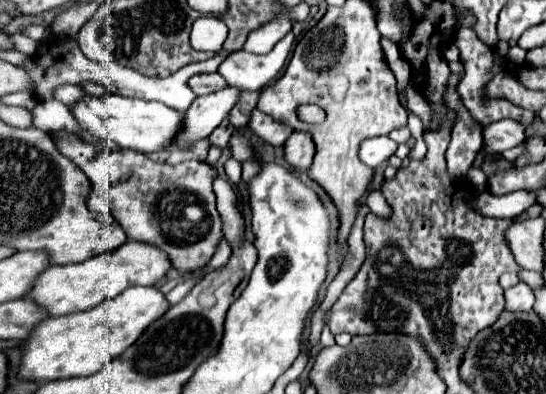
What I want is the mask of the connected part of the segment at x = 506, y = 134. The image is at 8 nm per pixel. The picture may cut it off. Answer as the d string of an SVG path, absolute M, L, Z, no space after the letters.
M514 119L494 121L488 127L484 127L482 135L484 135L484 147L482 147L482 151L478 153L478 157L476 157L474 165L472 165L476 169L480 169L486 155L502 153L506 149L512 149L520 141L524 141L524 137L526 137L522 125L518 125L518 121L514 121Z

